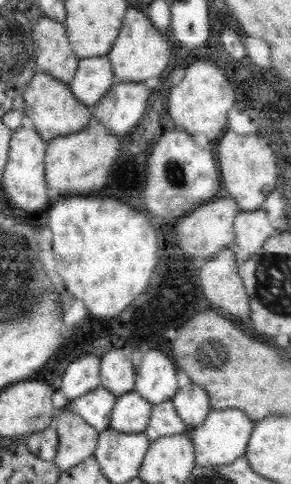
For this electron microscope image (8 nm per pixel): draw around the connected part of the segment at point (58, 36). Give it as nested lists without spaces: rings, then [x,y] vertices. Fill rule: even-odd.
[[[42,16],[33,21],[34,60],[37,70],[70,83],[78,68],[78,56],[71,48],[63,23]]]

